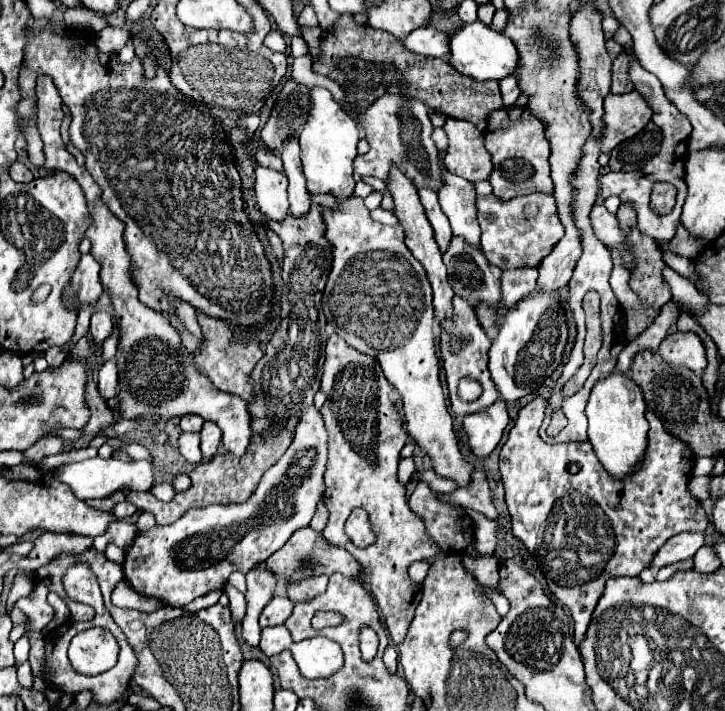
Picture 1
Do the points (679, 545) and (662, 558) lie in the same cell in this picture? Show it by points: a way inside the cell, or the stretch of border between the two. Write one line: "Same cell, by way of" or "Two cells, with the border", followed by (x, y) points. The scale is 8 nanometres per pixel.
Same cell, by way of (671, 555)

